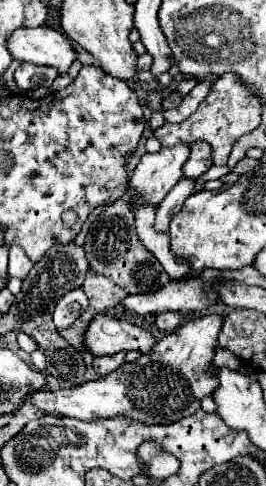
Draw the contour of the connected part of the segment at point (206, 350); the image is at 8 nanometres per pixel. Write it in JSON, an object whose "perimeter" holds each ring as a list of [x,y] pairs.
{"perimeter":[[[207,315],[181,325],[175,333],[165,335],[149,353],[143,353],[137,361],[125,363],[115,373],[85,381],[71,389],[35,391],[29,399],[43,411],[59,417],[73,417],[81,421],[127,417],[143,425],[169,425],[183,417],[193,415],[201,407],[201,399],[209,397],[217,389],[217,377],[213,369],[213,355],[217,335],[221,331],[223,317]]]}

